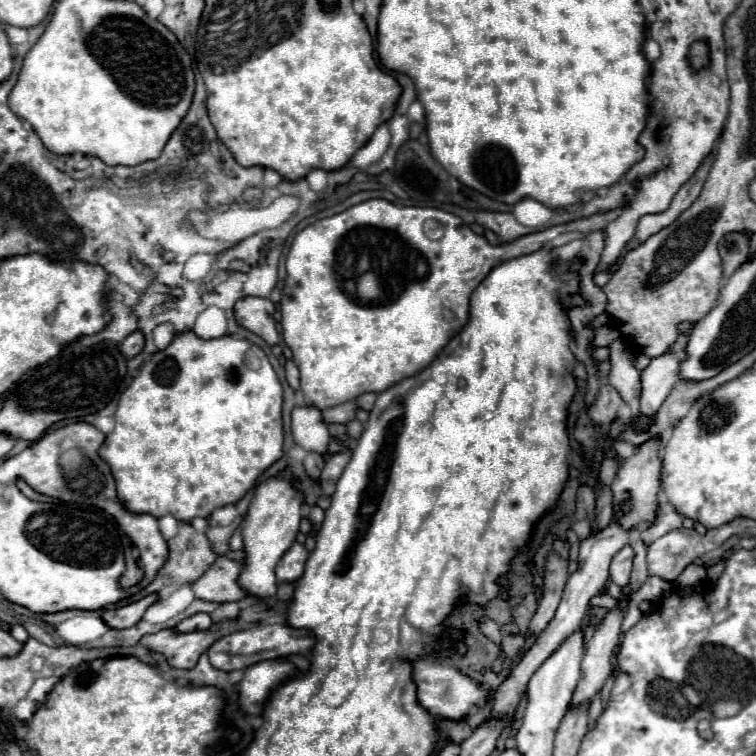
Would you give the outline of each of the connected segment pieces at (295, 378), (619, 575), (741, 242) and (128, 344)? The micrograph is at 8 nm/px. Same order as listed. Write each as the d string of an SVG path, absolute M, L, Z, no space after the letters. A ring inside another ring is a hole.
M292 360L286 362L286 380L294 390L300 390L300 374L298 374L298 368Z
M624 546L612 560L610 564L610 580L618 586L626 586L630 580L630 570L632 570L632 558L634 552L630 546Z
M730 232L730 236L724 236L722 244L718 244L718 252L722 256L722 276L724 276L724 280L728 280L736 272L736 268L750 258L750 240L752 240L752 232L750 232L750 236L742 236L742 232Z
M140 332L130 334L126 340L122 340L122 344L118 346L118 350L122 352L122 356L126 358L134 358L140 350L144 348L144 336Z

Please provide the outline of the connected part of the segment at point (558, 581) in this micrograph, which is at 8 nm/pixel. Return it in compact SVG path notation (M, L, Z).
M550 552L546 558L546 568L544 568L544 596L542 596L540 606L538 606L538 610L536 610L530 626L528 626L526 648L522 652L526 652L534 644L536 634L540 630L544 630L546 624L552 620L552 616L560 604L562 590L566 586L568 576L570 576L568 574L568 560L556 552Z

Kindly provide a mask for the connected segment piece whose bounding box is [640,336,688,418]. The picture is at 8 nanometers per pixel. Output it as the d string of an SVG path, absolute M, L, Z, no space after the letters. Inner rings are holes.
M680 336L674 346L664 352L662 356L654 358L644 370L642 370L642 396L640 396L640 412L646 418L654 418L660 410L662 402L670 394L672 386L678 382L678 366L680 360L684 360L684 348L686 348L688 336Z

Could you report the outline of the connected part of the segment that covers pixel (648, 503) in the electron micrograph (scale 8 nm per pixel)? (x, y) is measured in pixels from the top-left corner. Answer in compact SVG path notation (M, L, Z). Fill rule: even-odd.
M650 440L638 448L634 448L634 454L630 458L622 458L620 462L620 470L618 476L612 484L612 492L614 492L614 518L624 526L624 528L638 528L644 530L654 522L654 512L658 508L658 486L660 486L660 452L662 442L660 440ZM624 500L632 502L632 512L630 514L622 514L620 512L620 504Z

